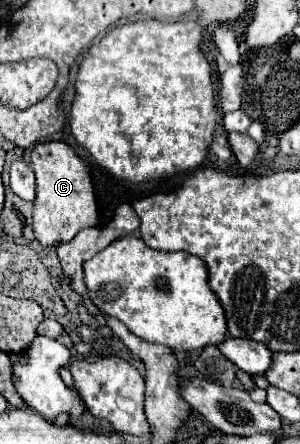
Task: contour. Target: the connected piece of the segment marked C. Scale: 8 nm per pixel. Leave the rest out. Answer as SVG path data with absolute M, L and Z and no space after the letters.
M42 142L32 150L32 168L36 174L36 200L32 228L40 244L52 246L68 242L82 228L98 224L96 194L86 162L64 142Z

